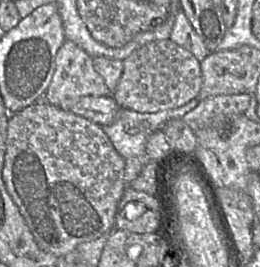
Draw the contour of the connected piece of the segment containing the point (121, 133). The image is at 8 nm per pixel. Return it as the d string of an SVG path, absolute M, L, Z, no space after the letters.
M196 98L192 99L182 107L155 113L138 113L127 108L120 108L114 122L111 125L103 127L113 146L125 161L124 182L126 187L130 186L130 184L139 176L144 165L148 161L145 150L148 137L152 133L164 128L165 124L170 120L182 118L198 104L199 100Z

